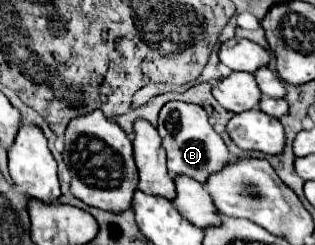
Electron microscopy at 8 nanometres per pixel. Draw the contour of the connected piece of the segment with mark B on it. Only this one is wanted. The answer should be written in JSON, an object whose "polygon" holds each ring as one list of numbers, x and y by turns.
{"polygon":[[168,102,158,116,158,134,168,152,168,170,172,176,190,176,196,182,206,182,208,174,220,170,230,162,230,152,218,132,208,122,208,114,202,106,186,102]]}

